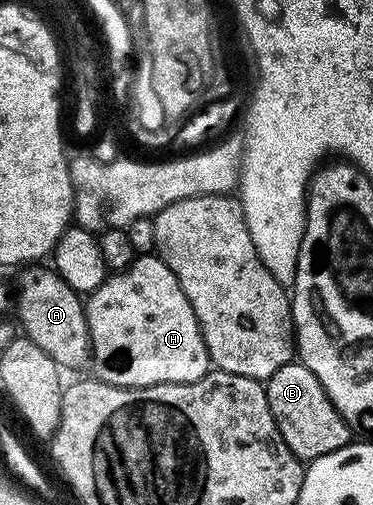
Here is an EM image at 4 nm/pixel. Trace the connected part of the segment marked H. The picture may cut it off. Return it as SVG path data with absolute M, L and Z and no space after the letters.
M140 254L131 262L129 269L108 274L102 285L86 296L85 310L87 312L87 329L91 338L91 362L89 367L90 370L95 370L92 371L94 378L98 379L100 383L108 383L110 387L152 387L162 383L192 383L200 379L202 375L206 375L212 366L203 334L199 328L199 322L193 313L193 305L189 305L189 297L185 297L181 285L177 285L177 277L173 277L173 269L169 269L169 265L165 265L165 261L159 258L158 254Z

